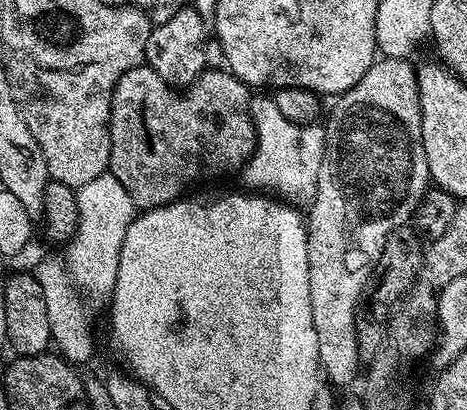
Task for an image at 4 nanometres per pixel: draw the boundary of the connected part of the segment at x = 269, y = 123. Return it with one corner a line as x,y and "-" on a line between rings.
267,95
252,100
251,118
255,120
255,152
241,170
241,176
251,184
248,186
255,191
274,191
279,195
292,193
304,199
314,197
317,171
321,171
323,129
315,123
294,125
277,111
274,100

